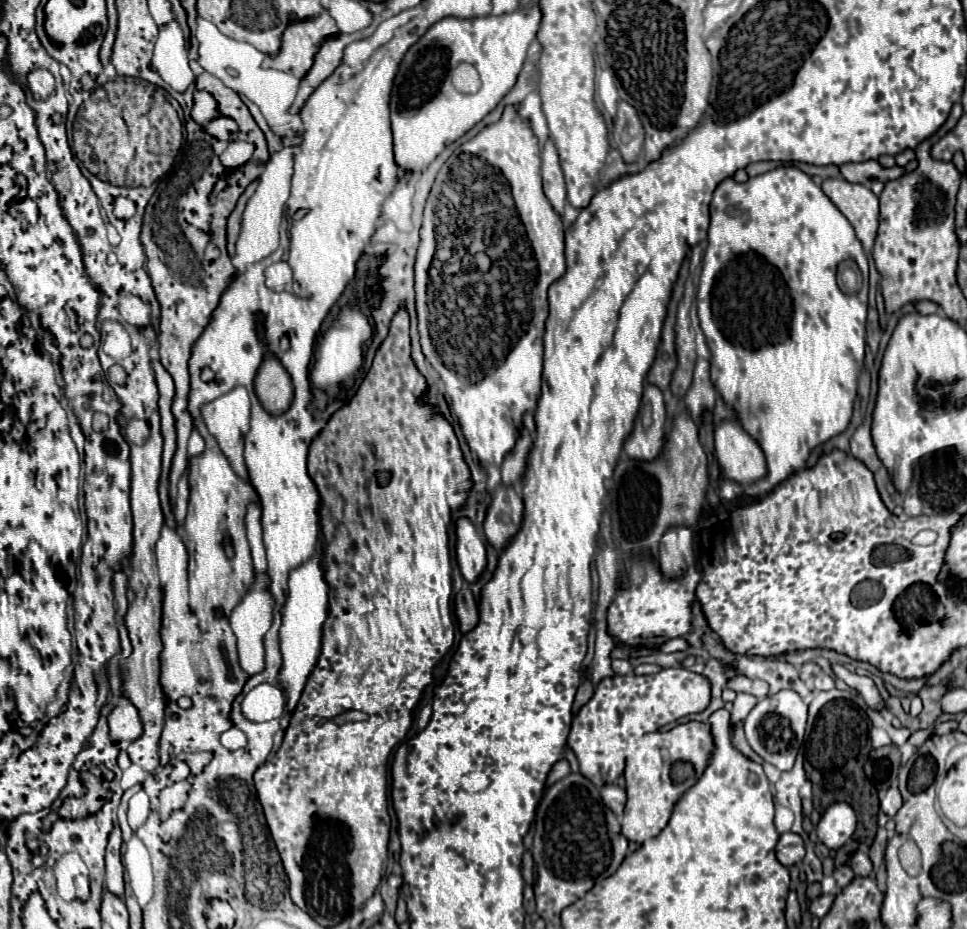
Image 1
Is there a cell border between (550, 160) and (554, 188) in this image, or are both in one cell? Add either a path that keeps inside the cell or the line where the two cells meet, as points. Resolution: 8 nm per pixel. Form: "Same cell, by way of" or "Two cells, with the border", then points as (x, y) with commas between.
Same cell, by way of (548, 174)

